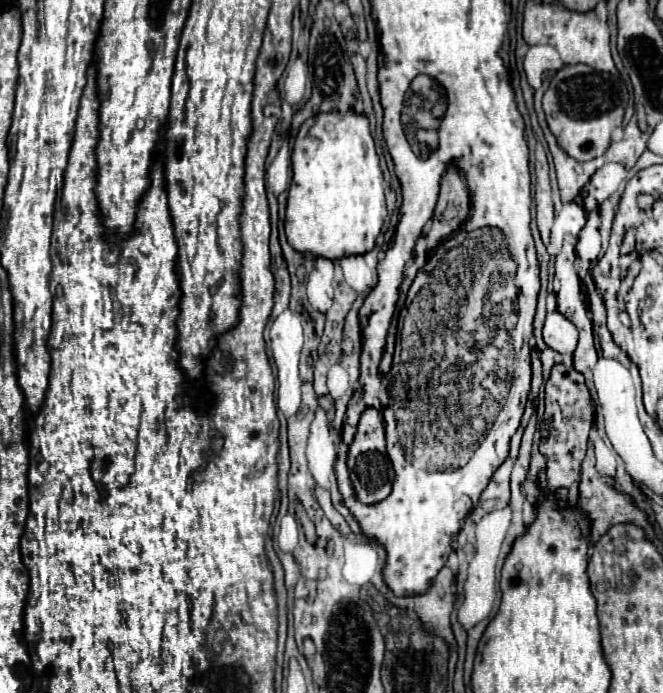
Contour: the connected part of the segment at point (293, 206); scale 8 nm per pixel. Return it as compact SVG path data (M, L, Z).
M353 111L319 113L307 119L297 133L291 163L293 179L285 215L289 245L301 255L309 253L329 261L371 251L387 217L387 207L369 119Z

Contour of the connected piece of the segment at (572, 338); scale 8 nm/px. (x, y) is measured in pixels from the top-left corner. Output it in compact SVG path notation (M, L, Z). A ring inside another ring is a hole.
M559 311L547 313L543 325L543 339L551 349L563 355L571 355L577 347L577 327Z

